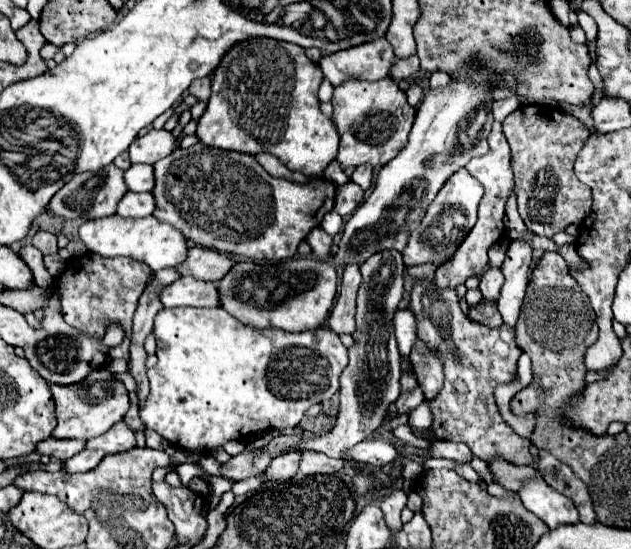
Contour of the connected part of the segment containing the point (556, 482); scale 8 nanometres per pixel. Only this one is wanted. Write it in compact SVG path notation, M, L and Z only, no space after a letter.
M540 452L538 458L536 458L536 468L540 470L542 478L558 492L562 492L564 496L572 498L578 512L580 512L580 518L584 524L596 524L596 514L594 514L594 506L590 502L590 496L588 496L588 490L586 490L586 484L580 482L574 472L564 464L560 462L558 458L554 458L552 454L548 452Z

